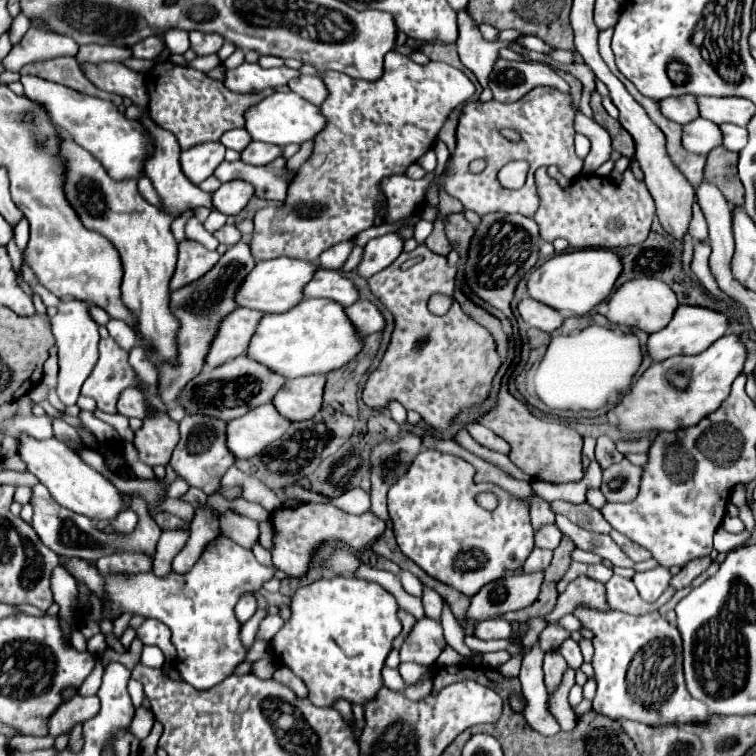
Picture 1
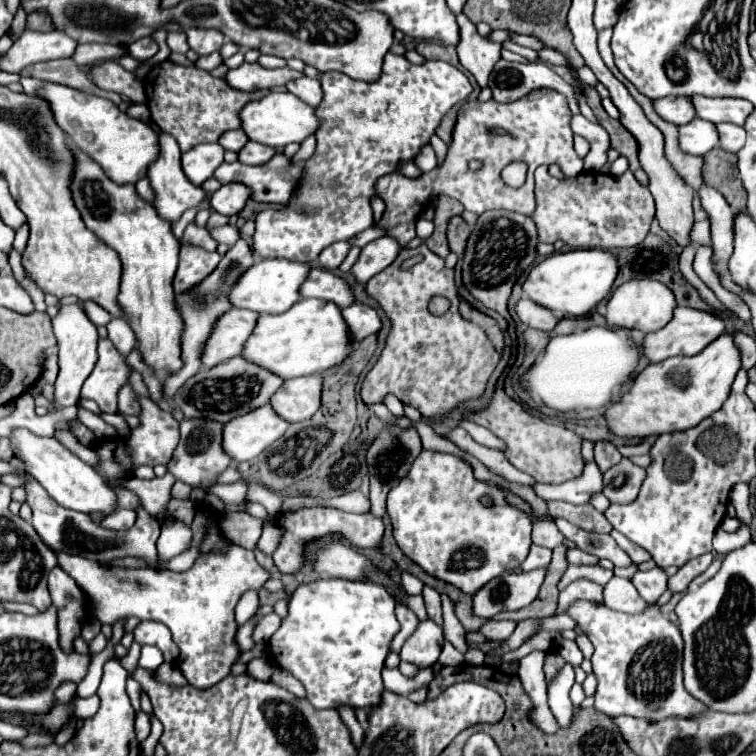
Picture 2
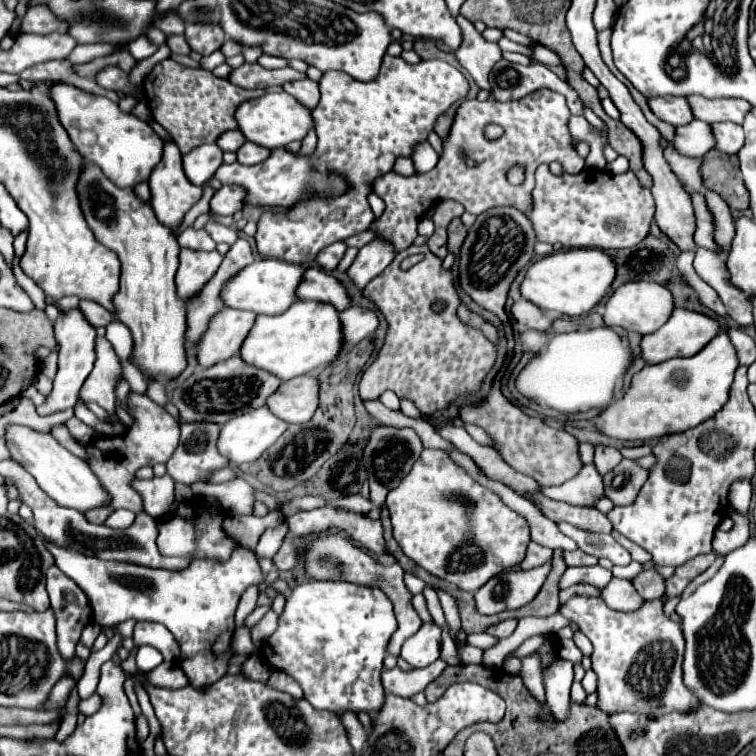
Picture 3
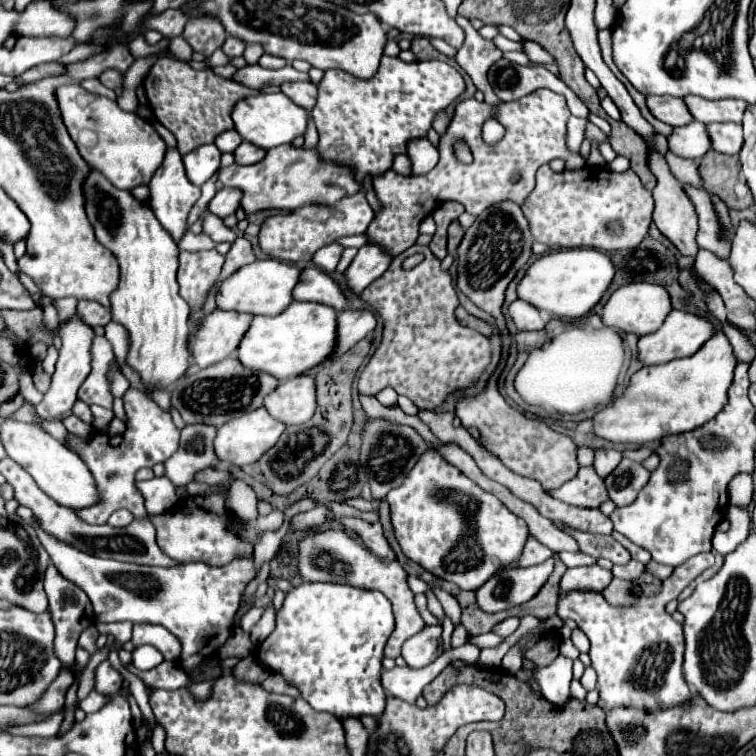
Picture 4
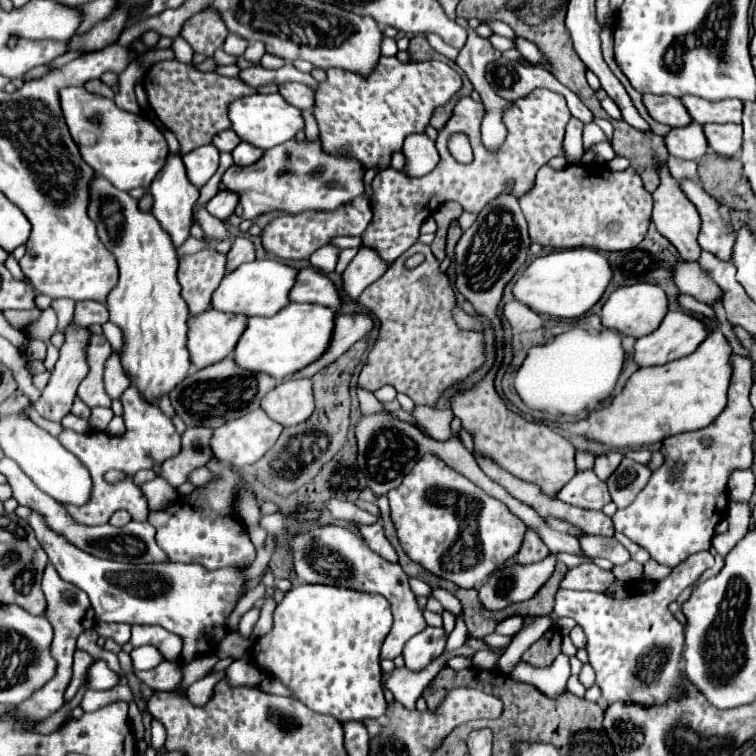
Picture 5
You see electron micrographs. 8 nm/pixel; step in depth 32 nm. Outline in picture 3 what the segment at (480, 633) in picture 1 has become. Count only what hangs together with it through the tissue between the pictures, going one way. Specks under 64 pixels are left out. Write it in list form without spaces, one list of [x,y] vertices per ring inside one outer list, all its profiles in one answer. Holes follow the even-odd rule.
[[[502,620],[502,622],[498,622],[498,624],[488,626],[488,630],[486,630],[486,632],[488,632],[490,636],[494,636],[494,638],[502,640],[502,638],[506,638],[506,636],[510,636],[510,634],[514,632],[516,624],[518,624],[518,620]]]

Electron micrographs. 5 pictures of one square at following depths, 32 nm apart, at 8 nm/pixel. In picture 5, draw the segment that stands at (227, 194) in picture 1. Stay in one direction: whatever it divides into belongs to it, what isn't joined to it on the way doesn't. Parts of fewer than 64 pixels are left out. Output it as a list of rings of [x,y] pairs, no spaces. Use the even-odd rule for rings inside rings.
[[[220,190],[208,204],[206,204],[206,210],[220,218],[220,220],[226,220],[238,206],[238,200],[240,196],[236,196],[236,192],[228,192],[228,190]]]

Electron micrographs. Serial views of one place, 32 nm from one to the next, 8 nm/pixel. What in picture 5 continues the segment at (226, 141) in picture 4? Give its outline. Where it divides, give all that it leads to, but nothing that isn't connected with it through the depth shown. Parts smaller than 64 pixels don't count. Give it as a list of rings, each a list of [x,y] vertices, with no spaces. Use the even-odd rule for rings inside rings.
[[[224,130],[224,132],[220,132],[218,136],[214,136],[214,140],[212,140],[212,144],[220,150],[220,152],[232,152],[238,144],[240,144],[242,140],[236,136],[236,132],[232,132],[232,130]]]

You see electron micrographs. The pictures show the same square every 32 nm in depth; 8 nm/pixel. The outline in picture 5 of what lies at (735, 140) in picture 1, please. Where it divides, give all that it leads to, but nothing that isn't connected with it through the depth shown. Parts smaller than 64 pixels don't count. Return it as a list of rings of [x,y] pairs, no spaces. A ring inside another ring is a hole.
[[[704,124],[710,148],[722,156],[736,156],[742,148],[740,124]]]

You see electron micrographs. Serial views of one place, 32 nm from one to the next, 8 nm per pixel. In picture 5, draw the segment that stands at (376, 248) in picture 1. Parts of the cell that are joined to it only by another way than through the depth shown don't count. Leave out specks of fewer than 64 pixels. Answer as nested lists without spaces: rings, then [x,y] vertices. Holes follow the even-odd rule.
[[[360,248],[354,260],[344,270],[344,292],[356,300],[366,286],[370,286],[378,276],[388,270],[388,262],[380,260],[380,254],[374,248]]]

